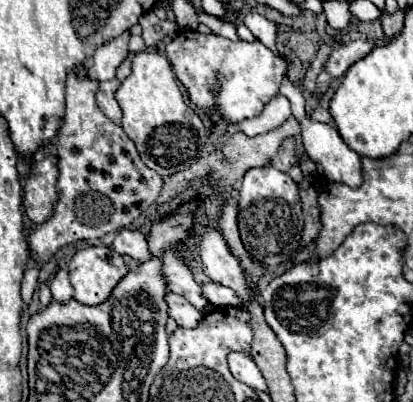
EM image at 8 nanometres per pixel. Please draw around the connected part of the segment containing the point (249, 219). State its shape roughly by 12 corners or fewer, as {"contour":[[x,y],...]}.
{"contour":[[250,168],[240,238],[256,262],[296,256],[304,228],[298,184]]}

